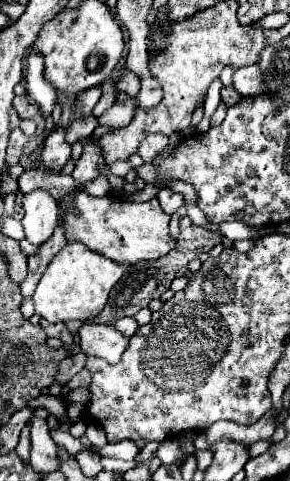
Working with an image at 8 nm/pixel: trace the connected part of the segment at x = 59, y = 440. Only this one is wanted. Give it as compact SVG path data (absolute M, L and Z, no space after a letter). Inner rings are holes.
M59 429L50 431L51 437L58 446L64 447L67 452L75 456L82 448L80 439L74 438L69 432L63 432Z

